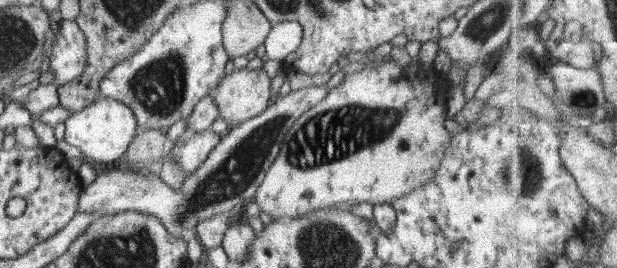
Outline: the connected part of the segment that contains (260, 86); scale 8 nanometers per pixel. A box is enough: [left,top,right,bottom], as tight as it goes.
[209,69,270,126]

